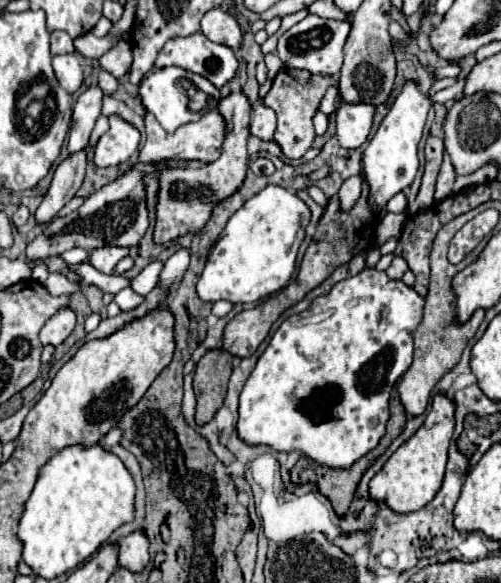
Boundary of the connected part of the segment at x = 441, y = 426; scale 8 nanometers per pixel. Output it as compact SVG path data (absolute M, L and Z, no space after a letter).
M435 395L431 411L423 427L403 443L383 465L383 469L369 481L369 497L377 503L385 503L395 513L411 513L425 507L441 487L447 463L447 449L455 429L455 403L445 395Z

